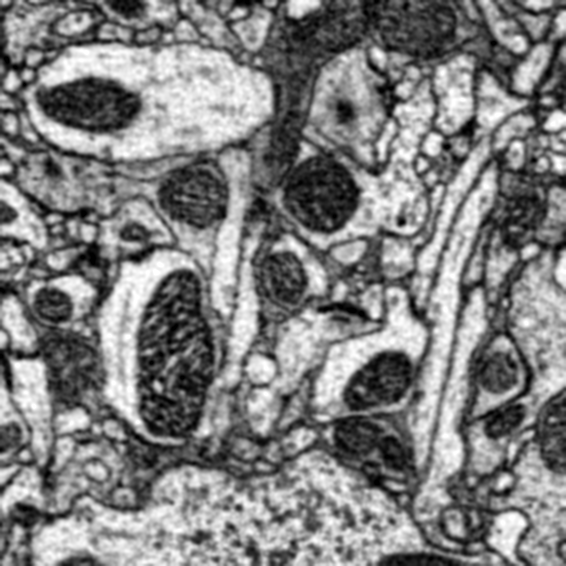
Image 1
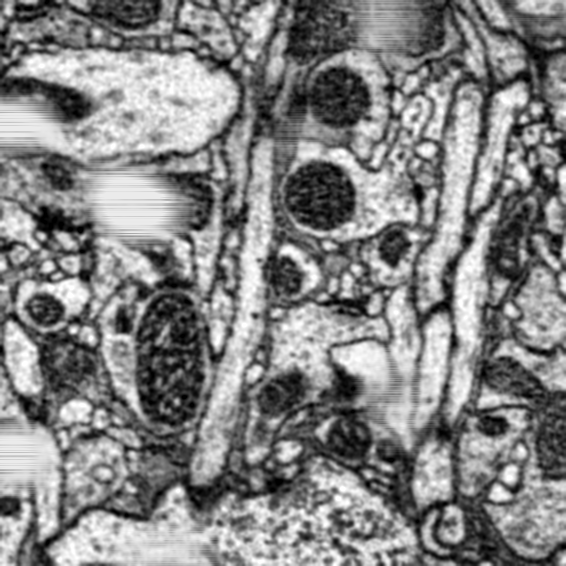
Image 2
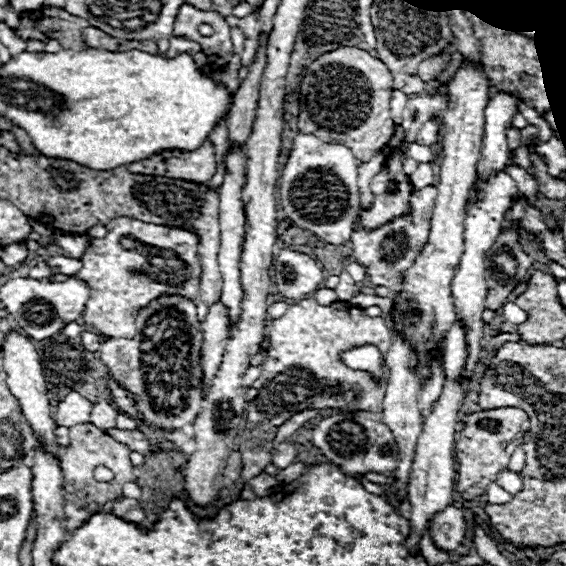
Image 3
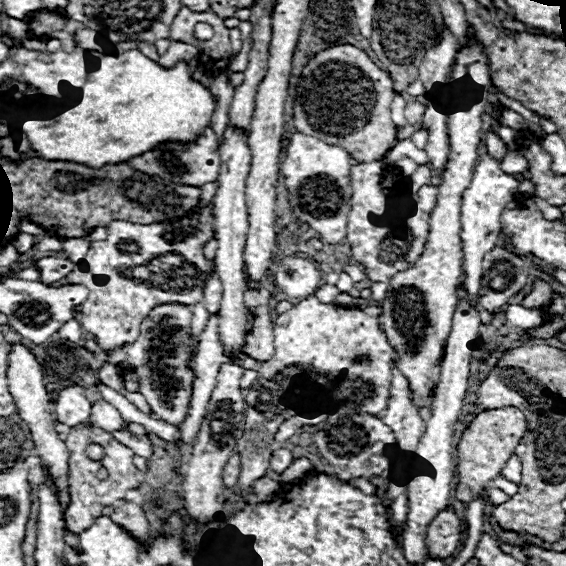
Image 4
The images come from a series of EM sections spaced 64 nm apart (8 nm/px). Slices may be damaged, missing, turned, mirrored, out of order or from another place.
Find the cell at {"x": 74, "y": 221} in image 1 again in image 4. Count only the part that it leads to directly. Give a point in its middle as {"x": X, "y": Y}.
{"x": 52, "y": 270}

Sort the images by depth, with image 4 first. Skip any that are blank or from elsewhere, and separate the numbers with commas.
4, 3, 2, 1

